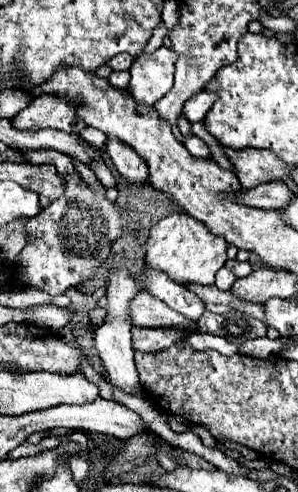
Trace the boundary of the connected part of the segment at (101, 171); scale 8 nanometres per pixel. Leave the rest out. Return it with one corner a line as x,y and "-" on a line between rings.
97,163
97,167
91,167
91,169
95,171
97,179
103,183
103,187
105,187
105,189
115,187
115,177
113,177
113,173
105,167
105,163

